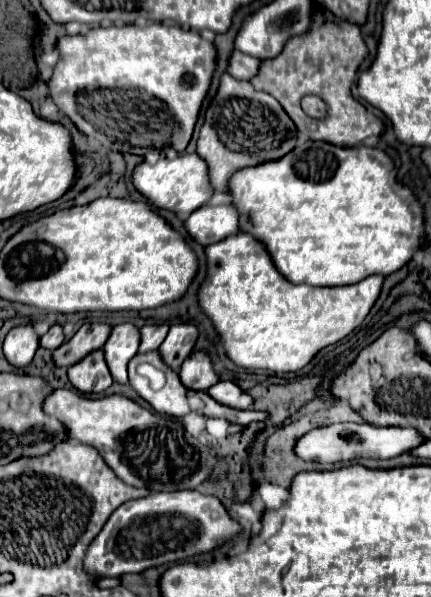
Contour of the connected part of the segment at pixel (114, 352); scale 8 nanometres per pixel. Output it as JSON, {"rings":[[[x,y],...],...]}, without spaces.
{"rings":[[[123,323],[112,328],[112,334],[102,348],[106,364],[116,382],[120,384],[128,382],[128,362],[132,360],[132,356],[138,354],[138,346],[140,346],[140,332],[134,324]]]}

